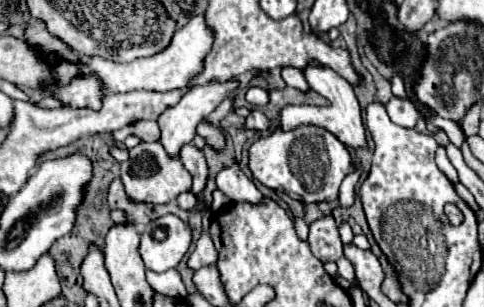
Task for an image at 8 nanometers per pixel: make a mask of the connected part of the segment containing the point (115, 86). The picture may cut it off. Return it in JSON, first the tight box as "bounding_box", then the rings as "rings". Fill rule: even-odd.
{"bounding_box":[85,16,215,94],"rings":[[[193,16],[181,30],[175,32],[175,38],[163,54],[155,54],[151,58],[139,58],[129,64],[115,64],[107,62],[105,58],[85,58],[87,66],[107,82],[107,94],[115,92],[131,92],[131,90],[157,90],[157,92],[169,92],[169,90],[181,90],[191,84],[191,80],[203,70],[205,56],[213,48],[215,32],[205,22],[205,16]]]}

